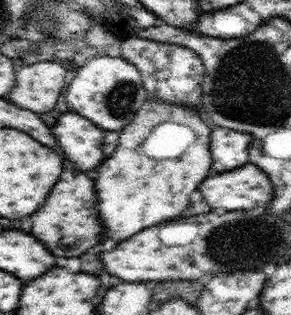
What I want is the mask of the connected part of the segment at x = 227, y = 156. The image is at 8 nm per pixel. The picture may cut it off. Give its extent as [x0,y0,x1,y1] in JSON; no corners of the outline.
[211,126,250,173]

